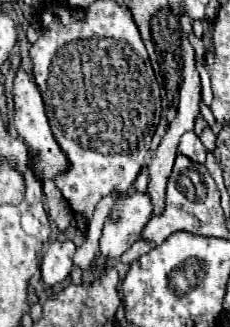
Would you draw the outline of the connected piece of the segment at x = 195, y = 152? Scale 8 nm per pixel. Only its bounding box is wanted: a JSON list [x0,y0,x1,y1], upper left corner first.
[177,131,207,163]

